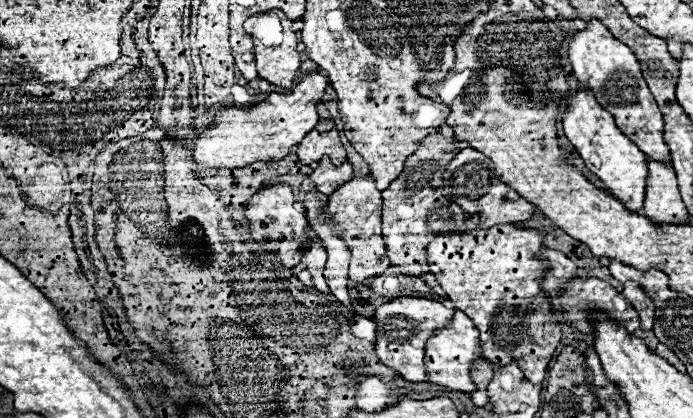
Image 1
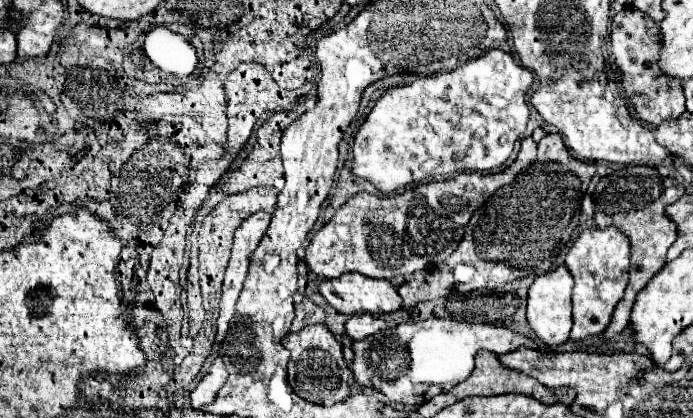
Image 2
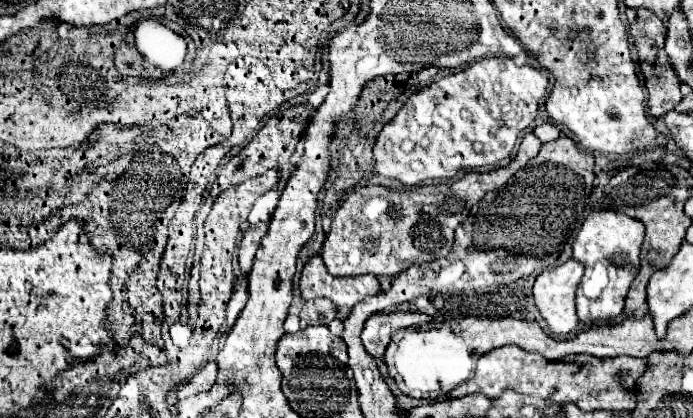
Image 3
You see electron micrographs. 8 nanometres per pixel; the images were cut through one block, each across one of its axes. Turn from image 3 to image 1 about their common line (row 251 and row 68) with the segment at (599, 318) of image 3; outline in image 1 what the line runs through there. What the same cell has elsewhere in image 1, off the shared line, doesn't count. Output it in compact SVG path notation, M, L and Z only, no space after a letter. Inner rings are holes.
M590 22L586 30L574 34L568 56L576 78L584 86L588 86L594 92L600 106L614 116L616 126L622 130L622 134L626 134L652 160L672 164L670 150L662 140L662 114L646 86L646 80L640 72L640 64L632 50L620 40L616 40L604 24Z

